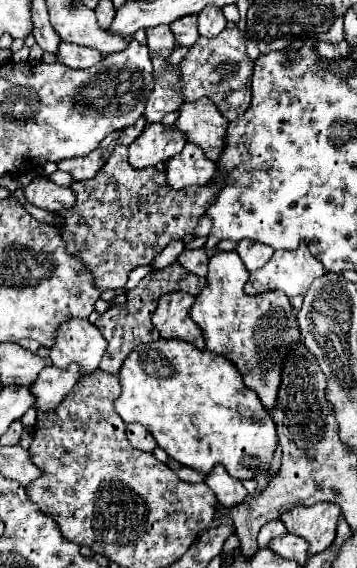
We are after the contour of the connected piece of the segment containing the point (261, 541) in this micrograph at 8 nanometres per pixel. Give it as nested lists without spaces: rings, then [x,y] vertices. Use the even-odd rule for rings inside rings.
[[[279,519],[269,521],[269,523],[265,523],[265,525],[261,527],[259,537],[257,537],[257,545],[259,545],[259,547],[267,547],[271,539],[281,537],[281,535],[285,535],[285,533],[287,533],[287,529],[285,529],[285,525],[283,525]]]

